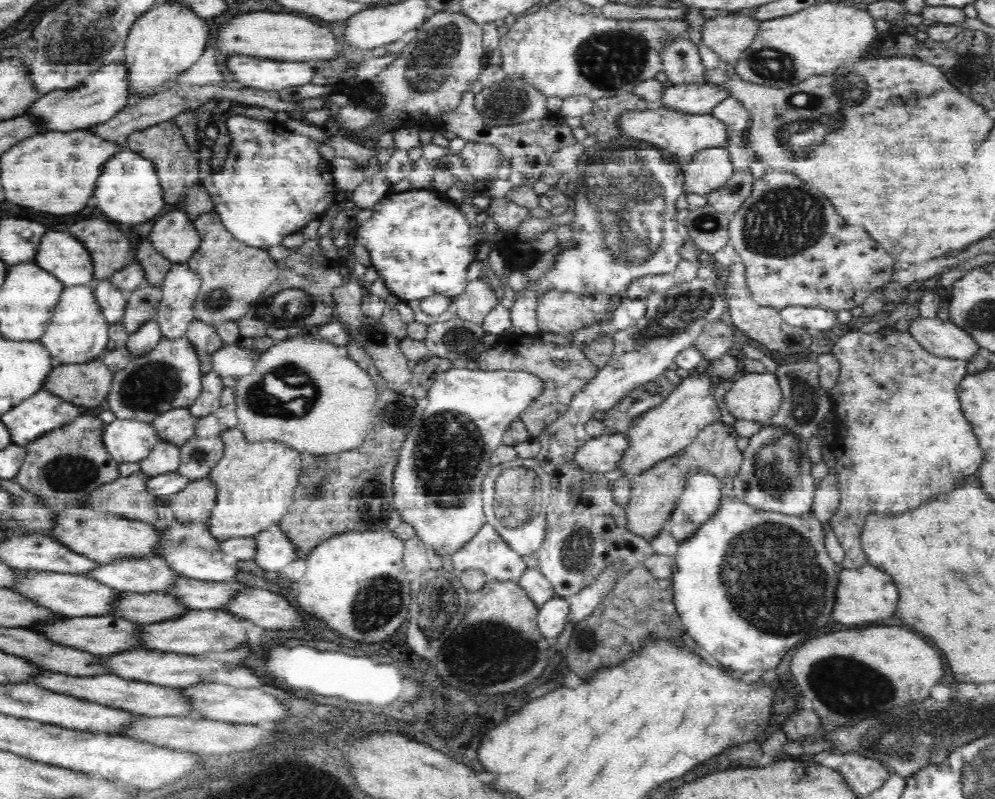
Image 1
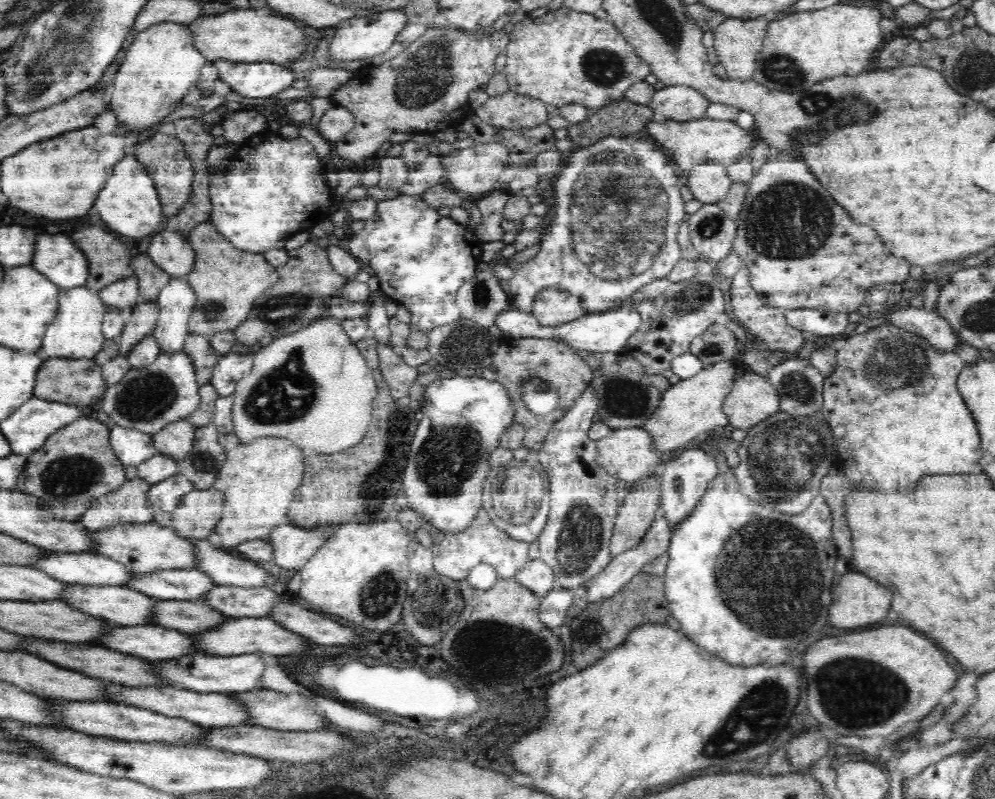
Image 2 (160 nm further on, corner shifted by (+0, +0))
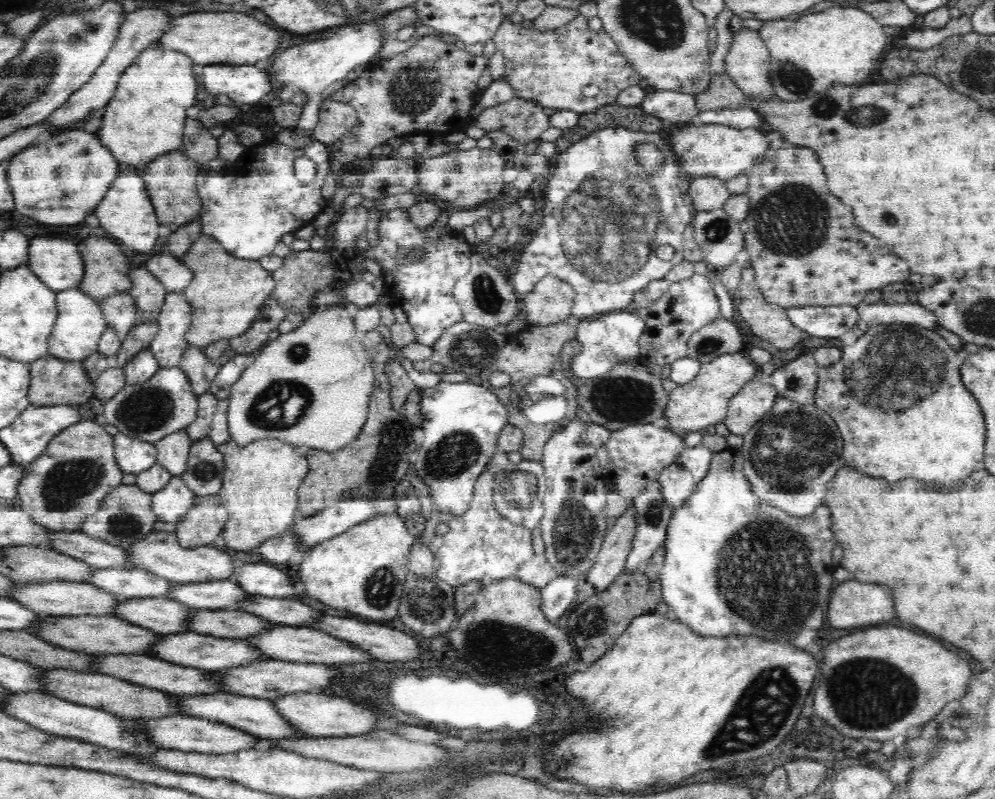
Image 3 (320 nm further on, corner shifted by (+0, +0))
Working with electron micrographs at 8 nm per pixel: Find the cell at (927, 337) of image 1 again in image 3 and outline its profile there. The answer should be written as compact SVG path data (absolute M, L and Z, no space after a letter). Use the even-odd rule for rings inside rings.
M882 300L868 304L863 301L858 304L857 311L859 319L864 320L869 326L902 323L936 330L939 325L938 317L930 312L930 309L924 308L920 304L911 304L907 300L902 304L886 303Z

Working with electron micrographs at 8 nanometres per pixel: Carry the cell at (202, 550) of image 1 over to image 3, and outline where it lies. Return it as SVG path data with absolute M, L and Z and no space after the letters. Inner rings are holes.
M270 563L234 566L231 580L249 594L297 599L304 593L280 568Z

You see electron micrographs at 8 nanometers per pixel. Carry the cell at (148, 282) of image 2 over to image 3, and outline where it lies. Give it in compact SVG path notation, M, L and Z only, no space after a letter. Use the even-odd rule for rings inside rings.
M136 266L131 269L129 279L131 280L131 289L128 293L138 308L138 322L157 319L167 290L155 276L150 274L147 267Z

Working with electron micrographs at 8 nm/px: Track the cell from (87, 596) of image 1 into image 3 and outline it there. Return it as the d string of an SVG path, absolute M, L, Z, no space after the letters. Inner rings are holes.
M166 596L126 597L111 608L114 616L160 634L187 632L187 606Z

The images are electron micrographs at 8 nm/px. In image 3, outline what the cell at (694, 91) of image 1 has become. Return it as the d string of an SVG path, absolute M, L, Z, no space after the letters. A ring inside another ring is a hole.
M656 90L639 106L646 114L654 115L669 126L689 122L699 113L694 96L672 90Z

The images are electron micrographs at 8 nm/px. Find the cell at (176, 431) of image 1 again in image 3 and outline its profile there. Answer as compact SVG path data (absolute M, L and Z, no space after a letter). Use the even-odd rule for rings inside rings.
M178 430L155 442L158 449L155 464L163 466L172 476L186 472L187 460L193 441L185 430Z

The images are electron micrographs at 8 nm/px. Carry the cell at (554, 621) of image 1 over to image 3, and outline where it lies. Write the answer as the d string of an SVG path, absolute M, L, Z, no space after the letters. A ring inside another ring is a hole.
M559 576L540 589L541 609L546 618L554 621L577 600L577 579Z

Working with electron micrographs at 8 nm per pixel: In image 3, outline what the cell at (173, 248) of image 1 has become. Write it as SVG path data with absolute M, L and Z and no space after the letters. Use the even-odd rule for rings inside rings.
M170 253L164 256L154 256L147 261L147 269L155 276L167 292L185 292L191 282L193 272L182 258Z

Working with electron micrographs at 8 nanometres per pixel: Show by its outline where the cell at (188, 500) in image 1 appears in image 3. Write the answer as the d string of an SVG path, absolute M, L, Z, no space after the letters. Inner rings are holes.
M219 495L195 496L192 508L180 518L175 534L186 548L211 545L222 535L228 513Z

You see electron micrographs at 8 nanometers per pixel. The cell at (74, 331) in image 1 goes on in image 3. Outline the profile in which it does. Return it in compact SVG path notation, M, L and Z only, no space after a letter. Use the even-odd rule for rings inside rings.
M70 288L58 292L57 319L54 329L49 336L48 350L52 357L60 360L83 361L93 355L107 325L99 303L82 292L80 288Z

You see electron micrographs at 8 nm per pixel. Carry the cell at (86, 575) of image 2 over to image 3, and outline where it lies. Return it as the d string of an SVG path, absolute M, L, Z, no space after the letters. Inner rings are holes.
M100 568L94 570L93 576L86 583L114 593L120 598L162 597L165 596L165 593L172 585L171 580L159 578L152 572L140 568L131 570Z

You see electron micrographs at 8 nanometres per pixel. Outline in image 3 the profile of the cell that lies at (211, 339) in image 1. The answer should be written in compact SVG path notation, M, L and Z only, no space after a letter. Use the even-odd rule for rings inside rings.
M190 345L180 358L179 364L184 369L193 391L197 396L210 391L212 380L218 374L219 367L211 362L202 348Z

